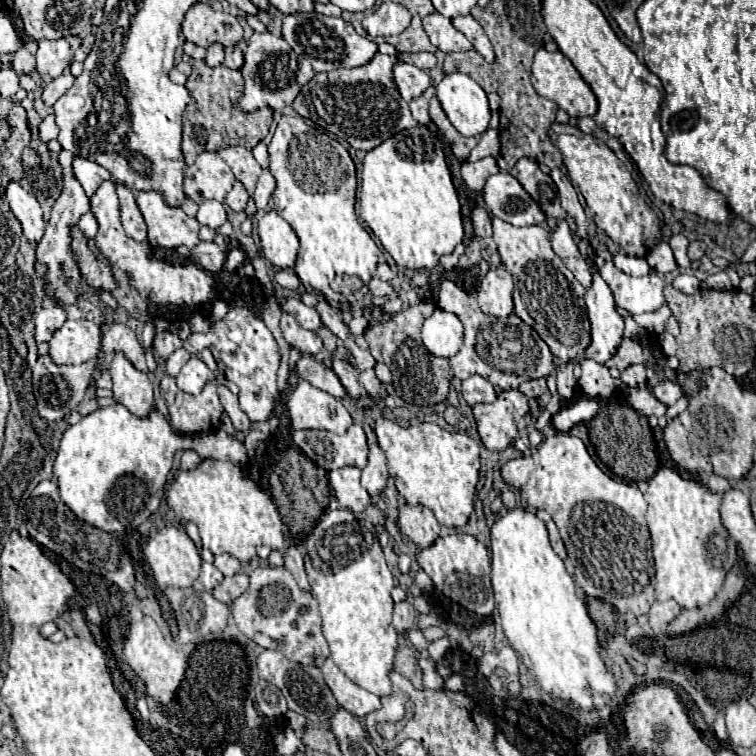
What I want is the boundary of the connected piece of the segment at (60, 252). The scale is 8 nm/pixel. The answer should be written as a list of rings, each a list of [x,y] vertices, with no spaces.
[[[61,150],[59,152],[59,164],[63,168],[63,190],[59,194],[59,198],[55,200],[53,204],[53,210],[51,210],[51,220],[47,222],[47,230],[45,230],[45,236],[43,240],[39,242],[39,248],[37,248],[37,258],[41,262],[47,264],[47,272],[49,276],[47,278],[47,296],[51,300],[55,300],[57,304],[61,306],[71,306],[77,302],[79,294],[83,292],[83,286],[81,286],[81,274],[79,274],[79,268],[73,260],[73,254],[71,254],[71,226],[77,224],[77,220],[89,210],[89,198],[85,194],[85,190],[81,188],[79,180],[75,178],[75,172],[71,168],[73,164],[73,154],[69,150]]]

